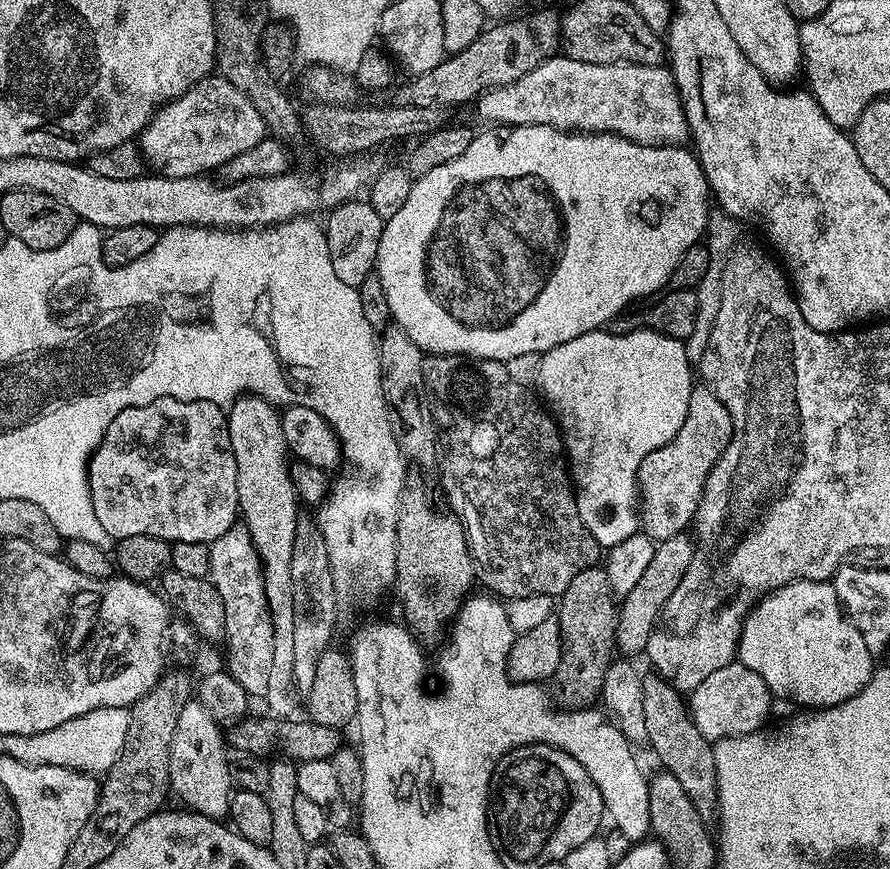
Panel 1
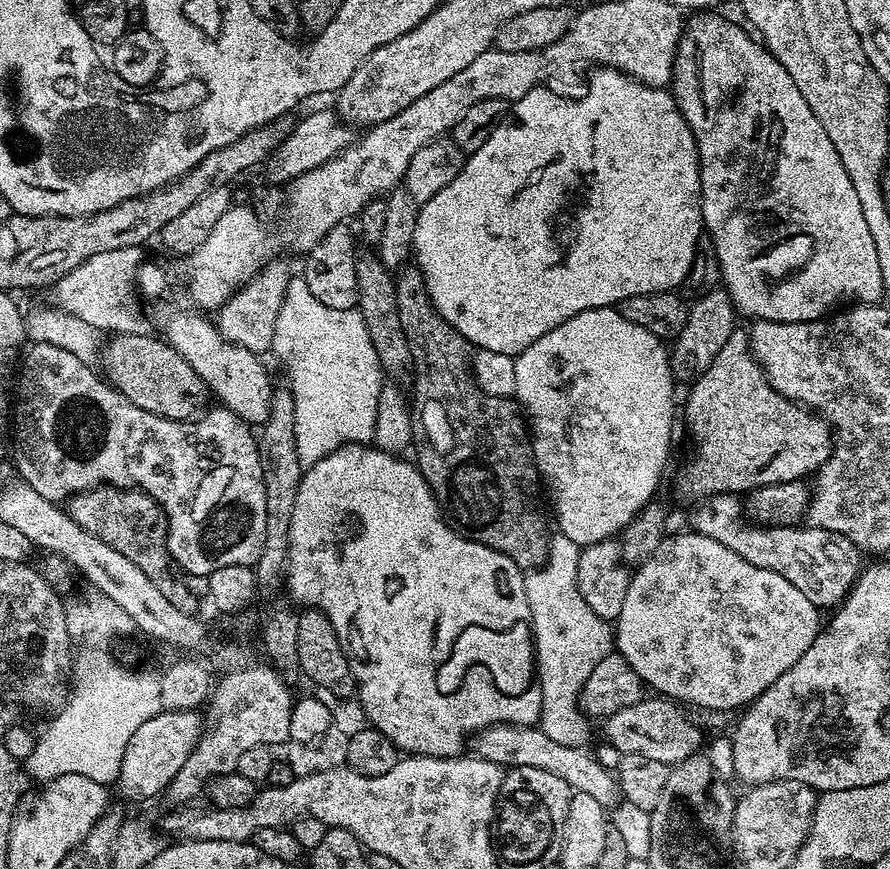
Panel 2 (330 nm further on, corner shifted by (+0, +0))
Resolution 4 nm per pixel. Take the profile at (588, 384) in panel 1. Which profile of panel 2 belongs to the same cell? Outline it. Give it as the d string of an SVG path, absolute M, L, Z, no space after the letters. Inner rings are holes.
M615 307L582 310L582 314L574 314L562 326L554 326L550 334L542 334L534 346L516 357L514 374L518 381L515 399L522 409L523 415L530 421L530 439L532 442L532 457L536 460L536 469L540 471L543 487L546 489L550 508L556 511L556 520L560 523L559 535L570 538L570 542L593 544L603 540L619 537L632 519L639 514L647 504L653 503L656 487L660 484L660 475L668 464L668 451L672 448L672 384L674 377L670 363L670 352L661 337L650 334L642 326L630 322Z

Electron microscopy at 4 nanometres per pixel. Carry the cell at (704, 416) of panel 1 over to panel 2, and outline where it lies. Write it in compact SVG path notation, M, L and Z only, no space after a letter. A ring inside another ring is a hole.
M743 327L732 331L714 362L689 388L684 420L692 435L692 457L685 462L676 488L692 502L723 494L747 494L767 484L804 480L819 472L832 456L832 425L770 386L752 356L750 336Z

